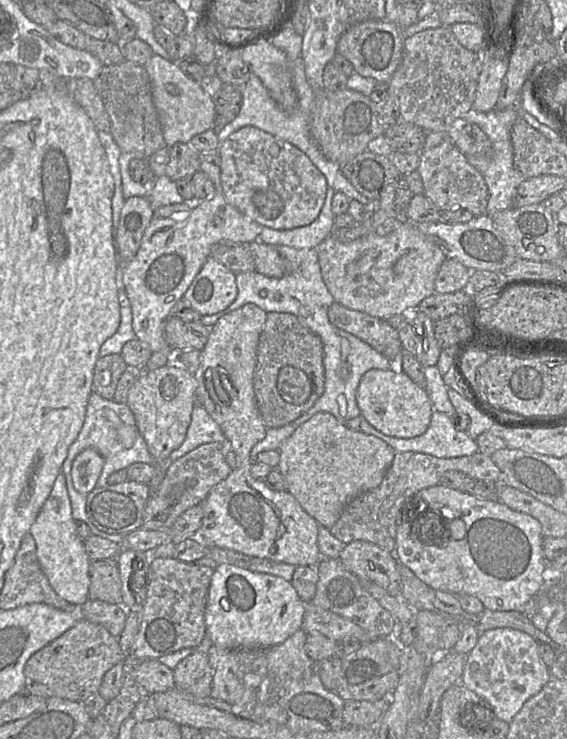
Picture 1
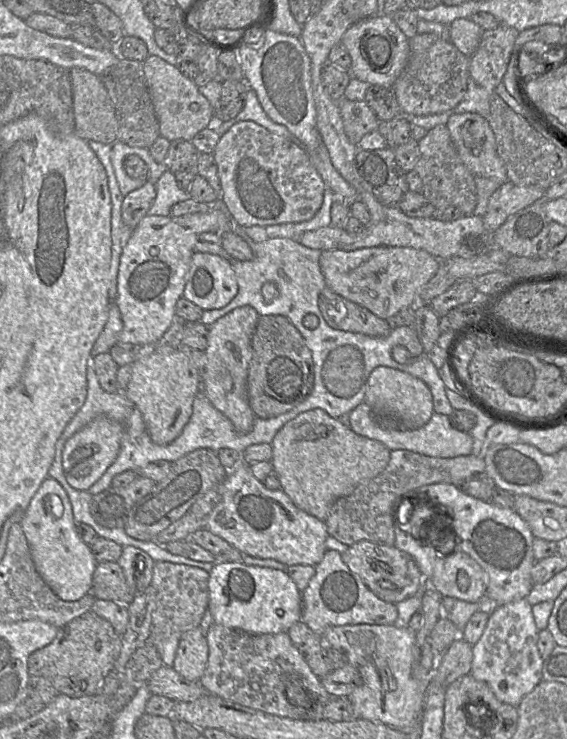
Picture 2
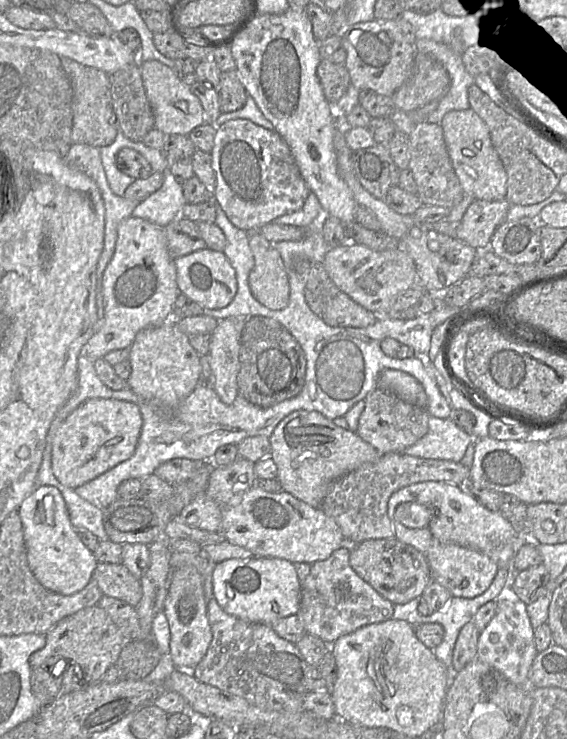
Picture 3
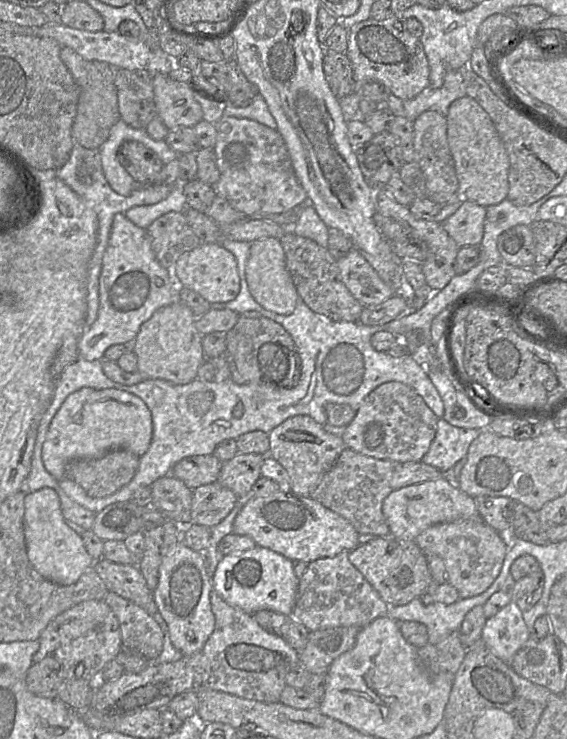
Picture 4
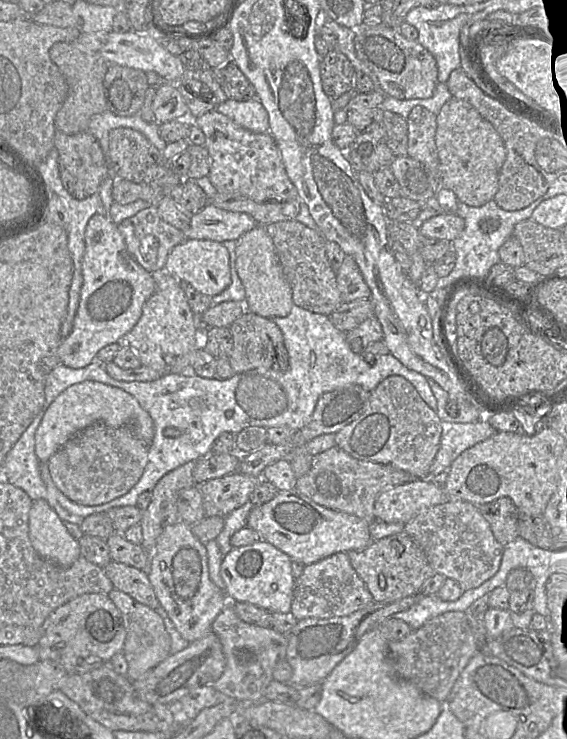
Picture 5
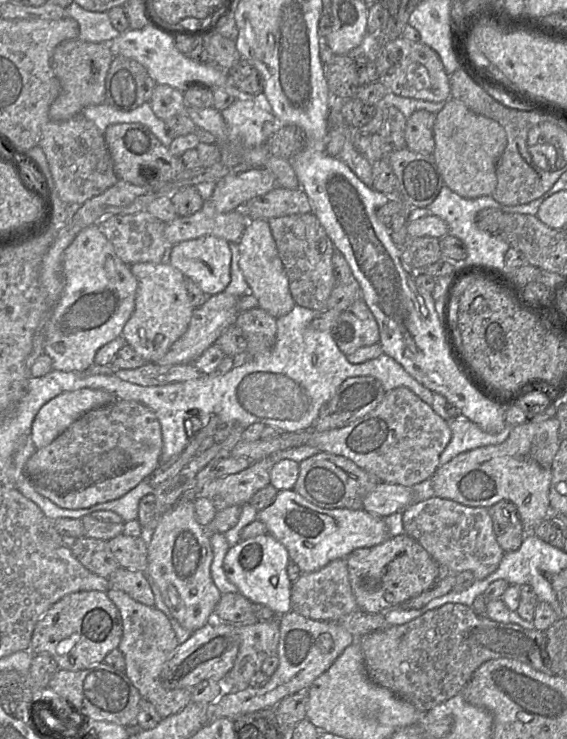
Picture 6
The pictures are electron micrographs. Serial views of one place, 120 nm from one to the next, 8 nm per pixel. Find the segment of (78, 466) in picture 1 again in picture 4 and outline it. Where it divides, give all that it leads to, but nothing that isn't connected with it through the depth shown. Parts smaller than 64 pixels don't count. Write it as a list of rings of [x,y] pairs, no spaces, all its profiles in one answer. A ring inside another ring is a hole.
[[[81,388],[71,393],[53,417],[42,446],[42,462],[46,471],[58,482],[67,477],[67,466],[75,460],[96,459],[106,453],[125,449],[142,456],[152,441],[152,417],[147,405],[133,393],[117,388]]]

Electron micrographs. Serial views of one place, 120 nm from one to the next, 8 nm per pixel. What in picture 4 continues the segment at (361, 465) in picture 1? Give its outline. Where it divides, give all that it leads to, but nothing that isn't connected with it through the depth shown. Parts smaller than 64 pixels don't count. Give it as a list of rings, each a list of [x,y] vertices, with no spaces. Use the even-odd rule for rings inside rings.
[[[305,415],[288,418],[269,434],[270,456],[278,461],[289,475],[288,490],[293,494],[311,497],[324,474],[334,465],[346,445],[340,436],[326,432],[323,425]]]

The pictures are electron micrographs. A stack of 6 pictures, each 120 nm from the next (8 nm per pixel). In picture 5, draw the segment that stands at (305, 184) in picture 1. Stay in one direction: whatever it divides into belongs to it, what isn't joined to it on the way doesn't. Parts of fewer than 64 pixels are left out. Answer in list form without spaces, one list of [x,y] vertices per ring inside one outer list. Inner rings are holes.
[[[217,110],[192,120],[205,134],[204,147],[210,155],[208,178],[217,192],[240,195],[258,203],[298,199],[298,191],[286,173],[280,151],[269,132],[251,132]]]

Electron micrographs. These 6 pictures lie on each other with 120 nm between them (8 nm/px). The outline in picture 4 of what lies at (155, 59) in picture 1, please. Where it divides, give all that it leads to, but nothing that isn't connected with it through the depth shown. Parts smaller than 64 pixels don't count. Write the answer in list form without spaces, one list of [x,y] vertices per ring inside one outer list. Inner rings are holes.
[[[168,74],[152,77],[156,115],[169,129],[194,127],[202,121],[203,112],[188,83],[172,80]]]

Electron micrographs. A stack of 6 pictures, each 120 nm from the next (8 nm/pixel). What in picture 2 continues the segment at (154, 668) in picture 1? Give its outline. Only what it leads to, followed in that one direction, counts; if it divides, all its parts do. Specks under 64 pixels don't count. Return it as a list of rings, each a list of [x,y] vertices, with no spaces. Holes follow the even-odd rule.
[[[162,665],[146,683],[152,694],[165,696],[174,701],[188,702],[210,694],[199,681],[186,680],[172,666]]]

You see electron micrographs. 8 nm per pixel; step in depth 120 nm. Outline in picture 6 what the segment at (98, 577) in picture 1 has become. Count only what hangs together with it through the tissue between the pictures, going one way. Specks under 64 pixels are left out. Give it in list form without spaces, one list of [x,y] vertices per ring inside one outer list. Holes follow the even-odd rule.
[[[118,567],[108,580],[111,588],[127,593],[146,606],[154,606],[154,594],[145,572]]]

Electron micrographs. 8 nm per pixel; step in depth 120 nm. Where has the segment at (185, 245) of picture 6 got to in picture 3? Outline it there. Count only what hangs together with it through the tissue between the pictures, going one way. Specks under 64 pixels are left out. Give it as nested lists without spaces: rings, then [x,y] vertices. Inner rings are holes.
[[[205,248],[174,260],[180,293],[204,309],[221,309],[233,301],[238,287],[236,272],[223,252]]]

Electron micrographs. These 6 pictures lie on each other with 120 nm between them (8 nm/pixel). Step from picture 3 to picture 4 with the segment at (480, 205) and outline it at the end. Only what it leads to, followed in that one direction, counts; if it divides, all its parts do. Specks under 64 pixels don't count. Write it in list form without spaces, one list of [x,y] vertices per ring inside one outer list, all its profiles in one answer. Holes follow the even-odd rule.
[[[463,200],[458,210],[441,225],[460,246],[479,245],[484,234],[486,207]]]

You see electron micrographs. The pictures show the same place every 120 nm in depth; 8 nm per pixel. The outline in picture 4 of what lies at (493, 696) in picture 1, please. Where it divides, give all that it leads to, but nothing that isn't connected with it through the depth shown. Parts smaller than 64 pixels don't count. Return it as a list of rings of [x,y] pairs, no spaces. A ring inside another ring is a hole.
[[[511,601],[487,619],[481,638],[495,656],[511,666],[514,655],[530,637],[523,612]]]

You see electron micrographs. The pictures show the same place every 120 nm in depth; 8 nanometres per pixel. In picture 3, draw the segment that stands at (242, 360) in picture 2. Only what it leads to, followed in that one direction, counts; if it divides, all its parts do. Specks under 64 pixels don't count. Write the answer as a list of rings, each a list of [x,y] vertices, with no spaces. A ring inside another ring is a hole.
[[[231,317],[219,321],[217,327],[212,332],[212,341],[208,358],[211,366],[210,384],[225,404],[232,404],[239,395],[239,387],[237,376],[240,369],[239,351],[240,351],[240,336],[244,327],[246,318]]]

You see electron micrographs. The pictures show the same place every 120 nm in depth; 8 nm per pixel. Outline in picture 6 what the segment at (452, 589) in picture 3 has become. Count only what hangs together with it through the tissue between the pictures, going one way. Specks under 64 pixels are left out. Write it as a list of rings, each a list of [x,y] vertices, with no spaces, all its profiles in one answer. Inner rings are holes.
[[[431,497],[414,502],[402,511],[405,534],[415,539],[439,564],[447,566],[452,573],[471,571],[475,580],[483,580],[499,566],[505,552],[497,542],[492,517],[485,507],[469,507],[453,500]]]

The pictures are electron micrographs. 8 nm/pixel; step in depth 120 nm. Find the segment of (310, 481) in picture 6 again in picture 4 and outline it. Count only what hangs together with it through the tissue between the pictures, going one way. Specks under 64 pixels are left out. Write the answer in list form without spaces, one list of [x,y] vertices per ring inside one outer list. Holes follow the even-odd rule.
[[[346,448],[324,474],[311,498],[348,520],[360,535],[388,537],[391,530],[383,514],[383,502],[386,497],[400,488],[444,476],[442,471],[423,461],[397,462],[376,459]]]

